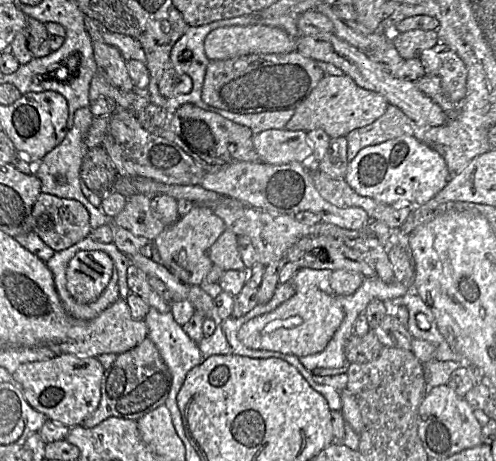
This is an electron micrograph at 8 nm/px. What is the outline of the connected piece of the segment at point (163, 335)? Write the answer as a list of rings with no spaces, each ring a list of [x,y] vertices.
[[[150,307],[147,315],[143,320],[148,327],[147,337],[149,337],[153,344],[156,346],[157,350],[160,353],[160,356],[167,365],[172,376],[171,389],[164,404],[169,409],[174,428],[178,436],[183,441],[183,439],[187,439],[187,437],[183,428],[181,413],[177,405],[177,394],[186,378],[187,373],[192,368],[199,365],[204,360],[204,357],[201,354],[198,343],[193,341],[187,335],[187,333],[183,329],[183,326],[179,325],[174,320],[170,312],[162,313],[156,308]]]

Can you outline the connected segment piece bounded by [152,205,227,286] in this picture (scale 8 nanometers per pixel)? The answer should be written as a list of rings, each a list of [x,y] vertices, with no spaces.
[[[195,205],[186,215],[167,226],[152,243],[162,262],[176,275],[191,286],[200,285],[213,266],[209,249],[226,229],[224,221],[211,207]]]

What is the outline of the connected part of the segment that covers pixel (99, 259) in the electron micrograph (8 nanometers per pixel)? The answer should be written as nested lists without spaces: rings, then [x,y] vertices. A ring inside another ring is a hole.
[[[79,251],[67,266],[67,290],[78,303],[94,302],[107,287],[113,271],[113,260],[105,252]]]

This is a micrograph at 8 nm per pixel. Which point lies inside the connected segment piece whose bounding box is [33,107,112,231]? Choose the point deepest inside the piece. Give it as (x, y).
(65, 159)

